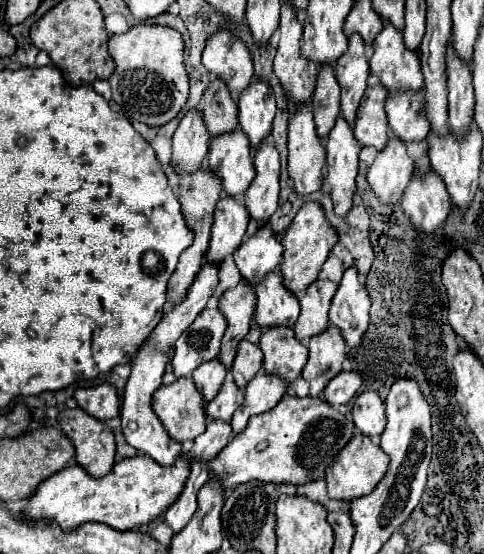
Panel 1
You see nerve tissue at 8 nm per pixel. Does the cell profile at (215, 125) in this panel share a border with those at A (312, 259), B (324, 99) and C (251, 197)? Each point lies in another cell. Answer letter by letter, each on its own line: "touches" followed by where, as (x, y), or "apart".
A: apart
B: apart
C: apart

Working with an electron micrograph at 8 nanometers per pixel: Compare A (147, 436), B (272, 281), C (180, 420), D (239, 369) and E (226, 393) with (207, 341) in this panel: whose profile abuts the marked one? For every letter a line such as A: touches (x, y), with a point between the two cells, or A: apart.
A: touches (188, 326)
B: apart
C: touches (183, 376)
D: apart
E: apart

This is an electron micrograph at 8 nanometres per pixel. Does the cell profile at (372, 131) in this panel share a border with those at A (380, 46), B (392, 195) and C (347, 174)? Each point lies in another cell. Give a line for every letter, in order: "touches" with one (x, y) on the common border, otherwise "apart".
A: touches (384, 86)
B: touches (386, 143)
C: touches (356, 137)

